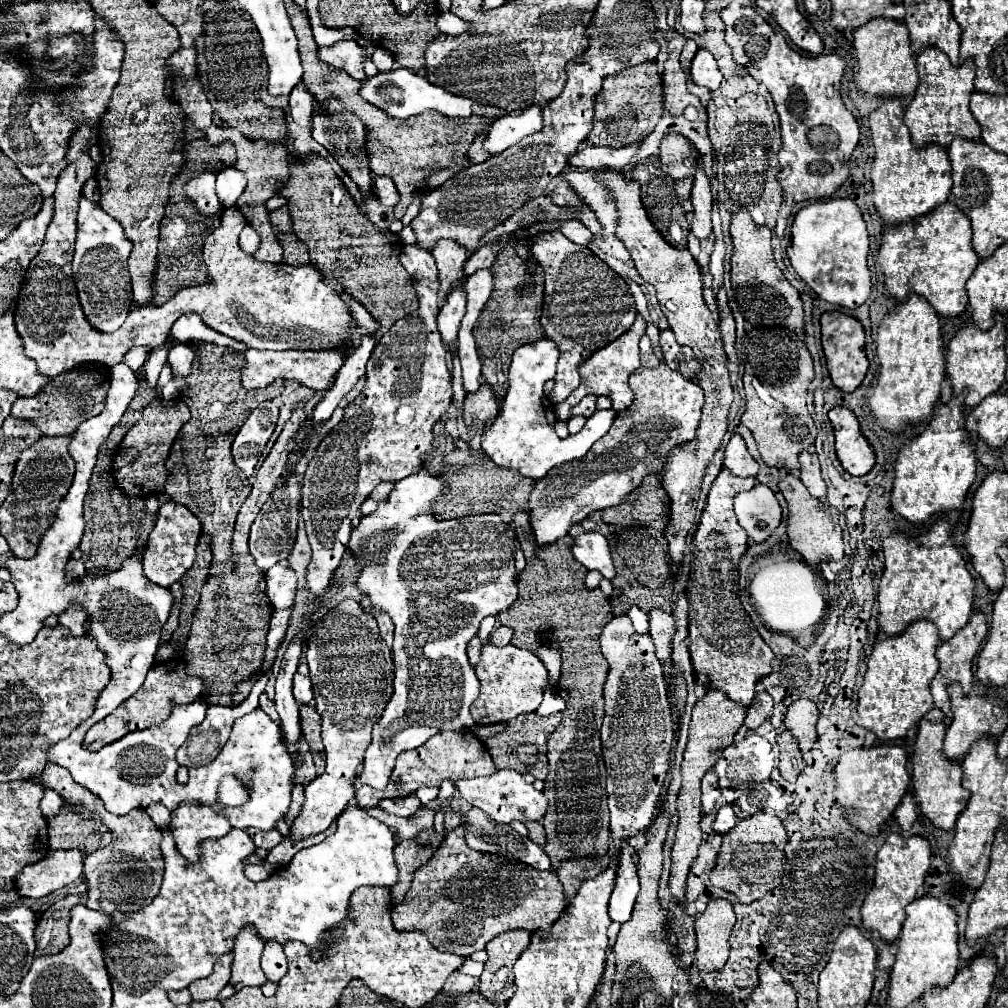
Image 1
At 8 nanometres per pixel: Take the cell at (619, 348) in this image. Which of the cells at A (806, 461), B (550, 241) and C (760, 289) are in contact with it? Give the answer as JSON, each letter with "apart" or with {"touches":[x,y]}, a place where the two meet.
{"A":"apart","B":{"touches":[589,356]},"C":"apart"}

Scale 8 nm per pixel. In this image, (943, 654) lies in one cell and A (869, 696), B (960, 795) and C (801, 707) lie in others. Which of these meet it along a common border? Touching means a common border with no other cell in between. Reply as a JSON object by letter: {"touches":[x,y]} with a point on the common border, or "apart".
{"A":{"touches":[935,674]},"B":{"touches":[942,713]},"C":"apart"}

